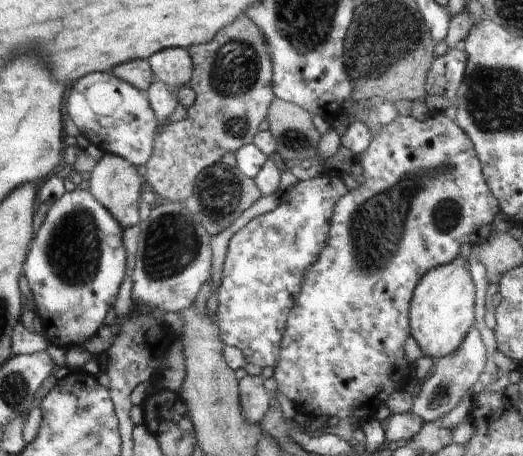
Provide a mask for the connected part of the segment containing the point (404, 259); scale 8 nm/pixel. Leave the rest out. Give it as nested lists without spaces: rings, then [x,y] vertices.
[[[430,113],[426,120],[417,120],[412,116],[399,114],[393,122],[383,125],[380,130],[374,132],[369,147],[359,155],[357,164],[362,166],[364,180],[338,200],[338,208],[332,210],[334,224],[330,224],[330,238],[326,242],[326,248],[318,256],[316,264],[306,268],[306,284],[302,284],[302,292],[298,294],[298,304],[294,304],[294,312],[290,312],[290,328],[286,328],[284,331],[279,356],[273,366],[273,378],[278,384],[278,392],[285,405],[284,408],[289,413],[301,412],[299,411],[301,406],[304,408],[310,406],[310,412],[313,414],[321,414],[320,416],[328,418],[336,416],[341,421],[353,418],[361,423],[373,422],[375,417],[372,412],[376,412],[376,408],[380,404],[380,396],[382,396],[382,404],[384,404],[386,396],[392,395],[392,390],[400,384],[400,380],[406,378],[406,376],[386,376],[386,374],[408,374],[410,372],[412,362],[405,356],[405,352],[402,352],[402,346],[404,346],[406,336],[410,334],[412,290],[415,289],[424,274],[433,268],[452,262],[458,256],[460,246],[464,246],[464,244],[474,246],[484,243],[492,234],[491,224],[499,212],[499,206],[497,197],[493,195],[492,189],[485,180],[480,157],[477,155],[473,141],[470,140],[461,125],[456,124],[444,113]]]

